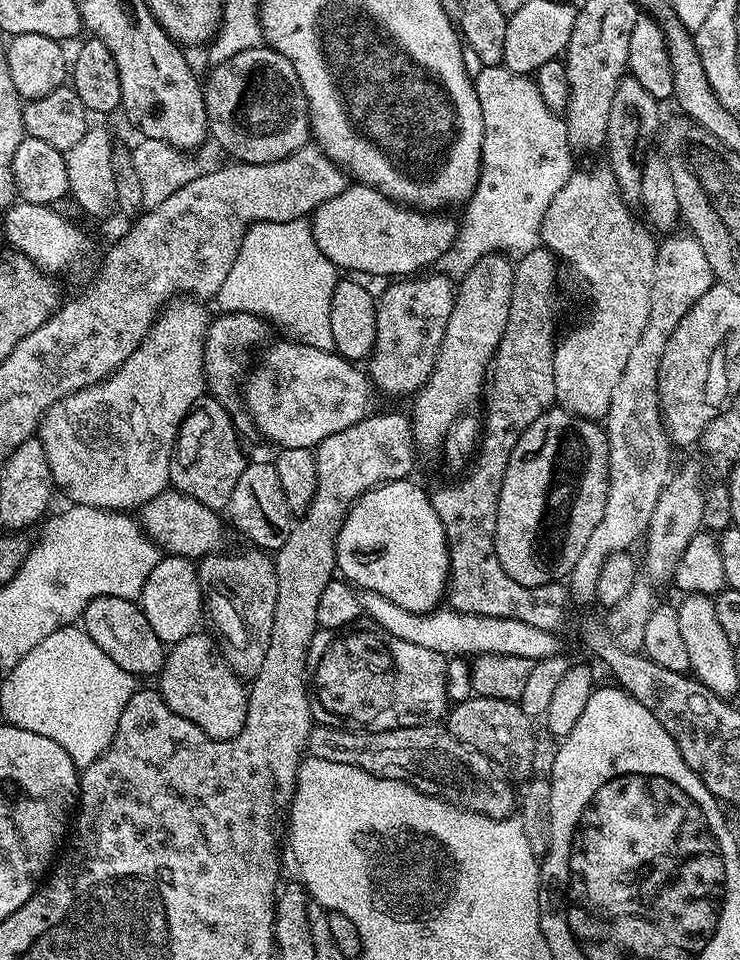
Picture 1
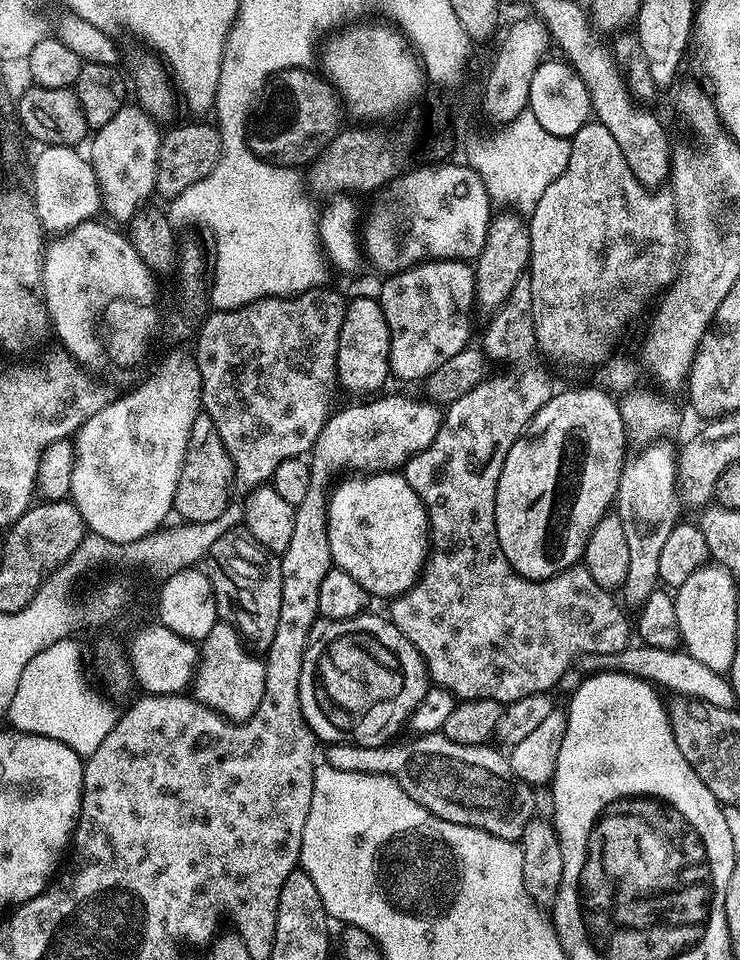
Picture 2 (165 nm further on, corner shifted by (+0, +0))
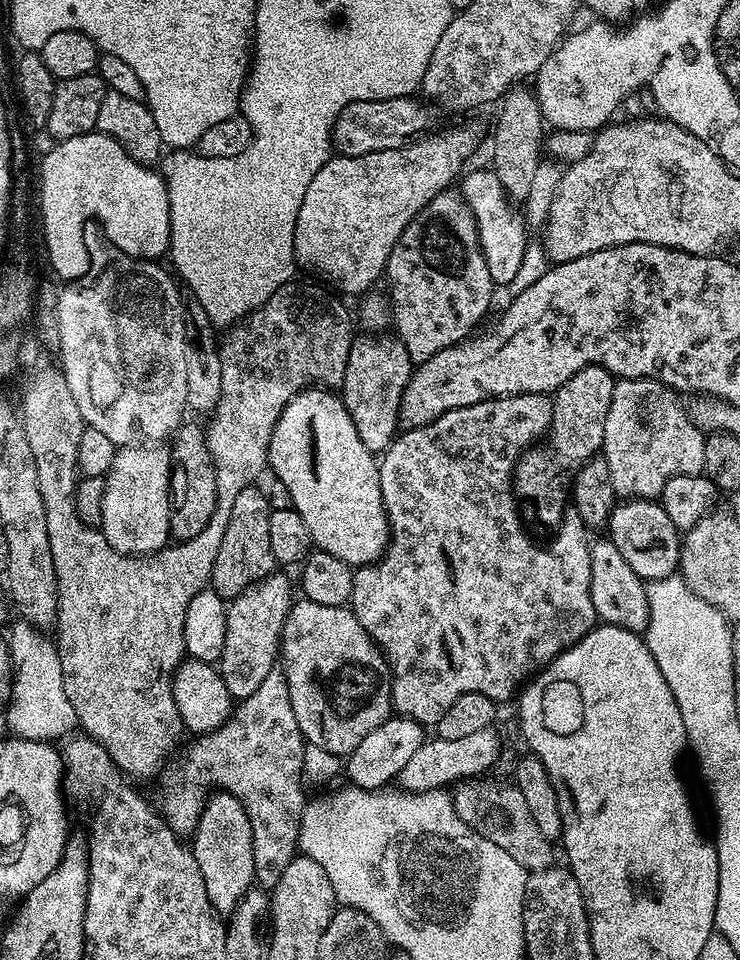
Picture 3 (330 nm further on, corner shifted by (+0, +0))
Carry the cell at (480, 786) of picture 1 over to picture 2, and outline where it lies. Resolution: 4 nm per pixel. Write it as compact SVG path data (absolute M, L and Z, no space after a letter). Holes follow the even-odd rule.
M440 732L420 734L412 739L416 740L410 740L406 744L390 742L382 748L357 744L328 744L326 763L334 770L373 772L379 776L389 777L400 784L402 790L410 794L410 798L414 798L414 802L418 802L423 808L430 810L430 814L446 822L486 830L503 840L519 841L524 835L526 826L537 815L536 800L532 797L533 789L530 785L522 782L516 777L514 770L510 770L508 757L499 747L489 746L487 743L459 744Z

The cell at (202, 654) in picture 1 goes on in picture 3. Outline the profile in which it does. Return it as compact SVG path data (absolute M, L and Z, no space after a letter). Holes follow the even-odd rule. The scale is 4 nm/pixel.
M277 570L272 575L262 578L257 584L252 584L244 591L241 596L237 596L235 600L228 604L228 613L226 614L226 646L222 646L222 654L218 661L218 667L222 674L222 682L226 682L226 690L230 690L230 694L237 701L246 699L250 694L254 694L254 690L258 690L258 686L262 686L262 681L265 680L266 674L270 674L270 670L277 667L278 657L280 656L280 641L284 635L284 619L288 617L289 610L292 609L294 603L294 595L292 596L292 588L294 592L294 584L287 580L282 574L283 571Z

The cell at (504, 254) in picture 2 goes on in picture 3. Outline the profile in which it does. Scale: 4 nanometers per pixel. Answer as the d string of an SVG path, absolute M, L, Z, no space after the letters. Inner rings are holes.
M517 86L499 101L500 114L496 118L496 133L492 136L492 164L498 182L513 202L527 201L534 174L542 163L541 154L546 148L546 121L535 91L528 86Z

